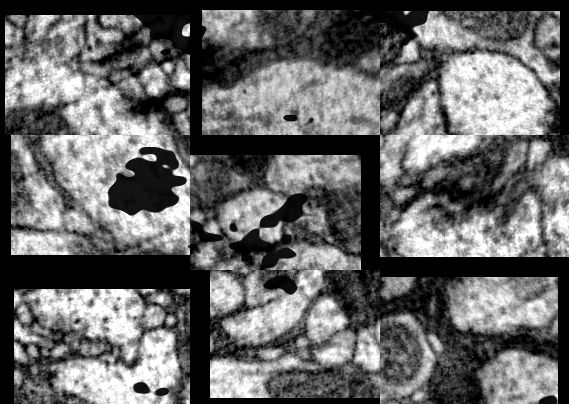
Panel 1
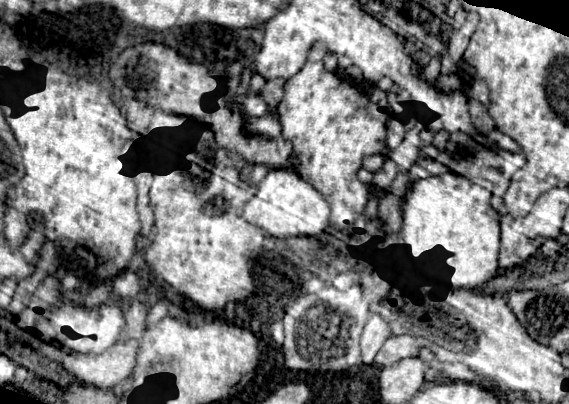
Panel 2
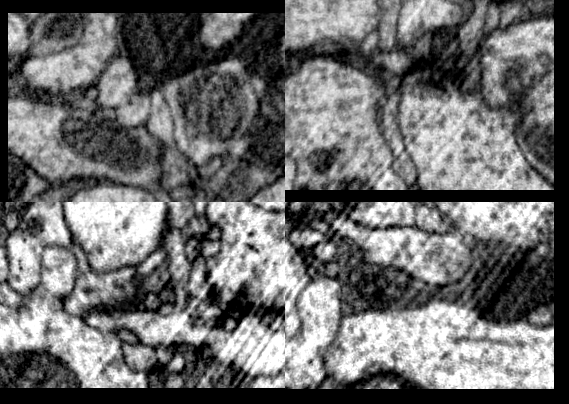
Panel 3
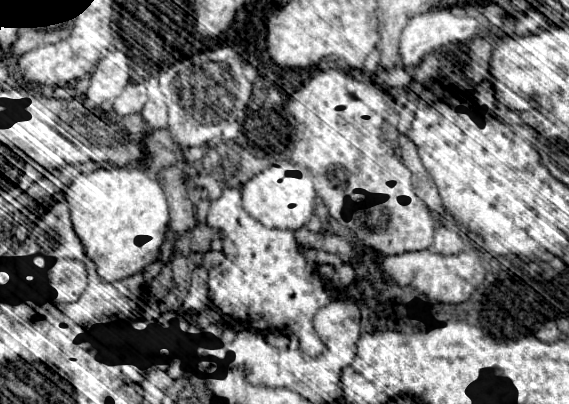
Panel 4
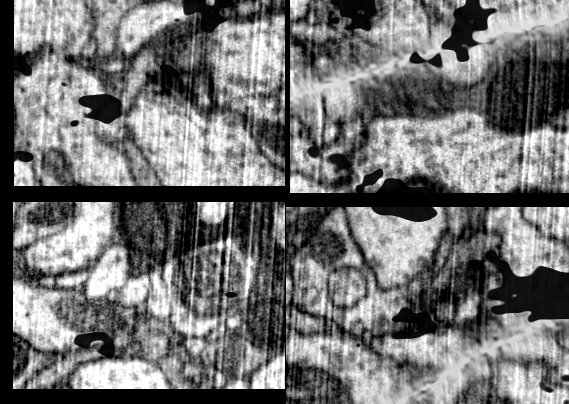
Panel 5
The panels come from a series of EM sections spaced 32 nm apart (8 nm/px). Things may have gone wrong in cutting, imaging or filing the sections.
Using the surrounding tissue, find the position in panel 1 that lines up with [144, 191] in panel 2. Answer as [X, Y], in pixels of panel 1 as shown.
[37, 151]

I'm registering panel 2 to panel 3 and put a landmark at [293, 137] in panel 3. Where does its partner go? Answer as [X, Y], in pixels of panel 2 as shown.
[240, 240]

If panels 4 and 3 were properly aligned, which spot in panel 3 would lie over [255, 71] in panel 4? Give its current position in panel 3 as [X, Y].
[263, 84]

